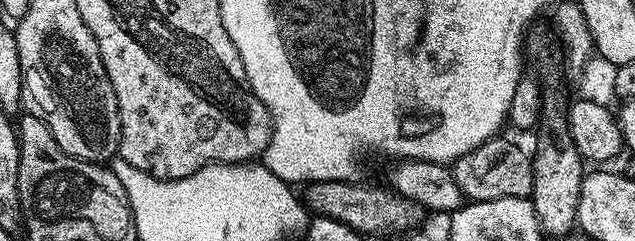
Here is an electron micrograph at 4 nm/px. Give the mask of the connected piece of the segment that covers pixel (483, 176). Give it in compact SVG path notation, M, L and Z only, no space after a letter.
M487 140L476 150L453 161L453 179L467 201L496 198L530 198L534 195L534 166L531 157L510 140Z

